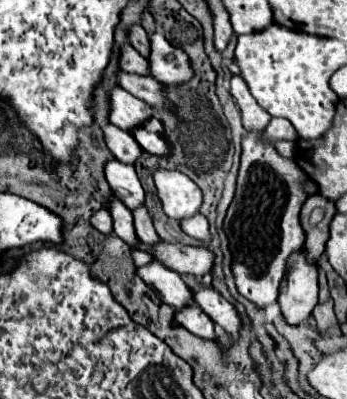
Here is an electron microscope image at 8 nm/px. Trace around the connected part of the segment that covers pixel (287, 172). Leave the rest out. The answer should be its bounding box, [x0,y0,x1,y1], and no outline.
[223,133,307,309]

